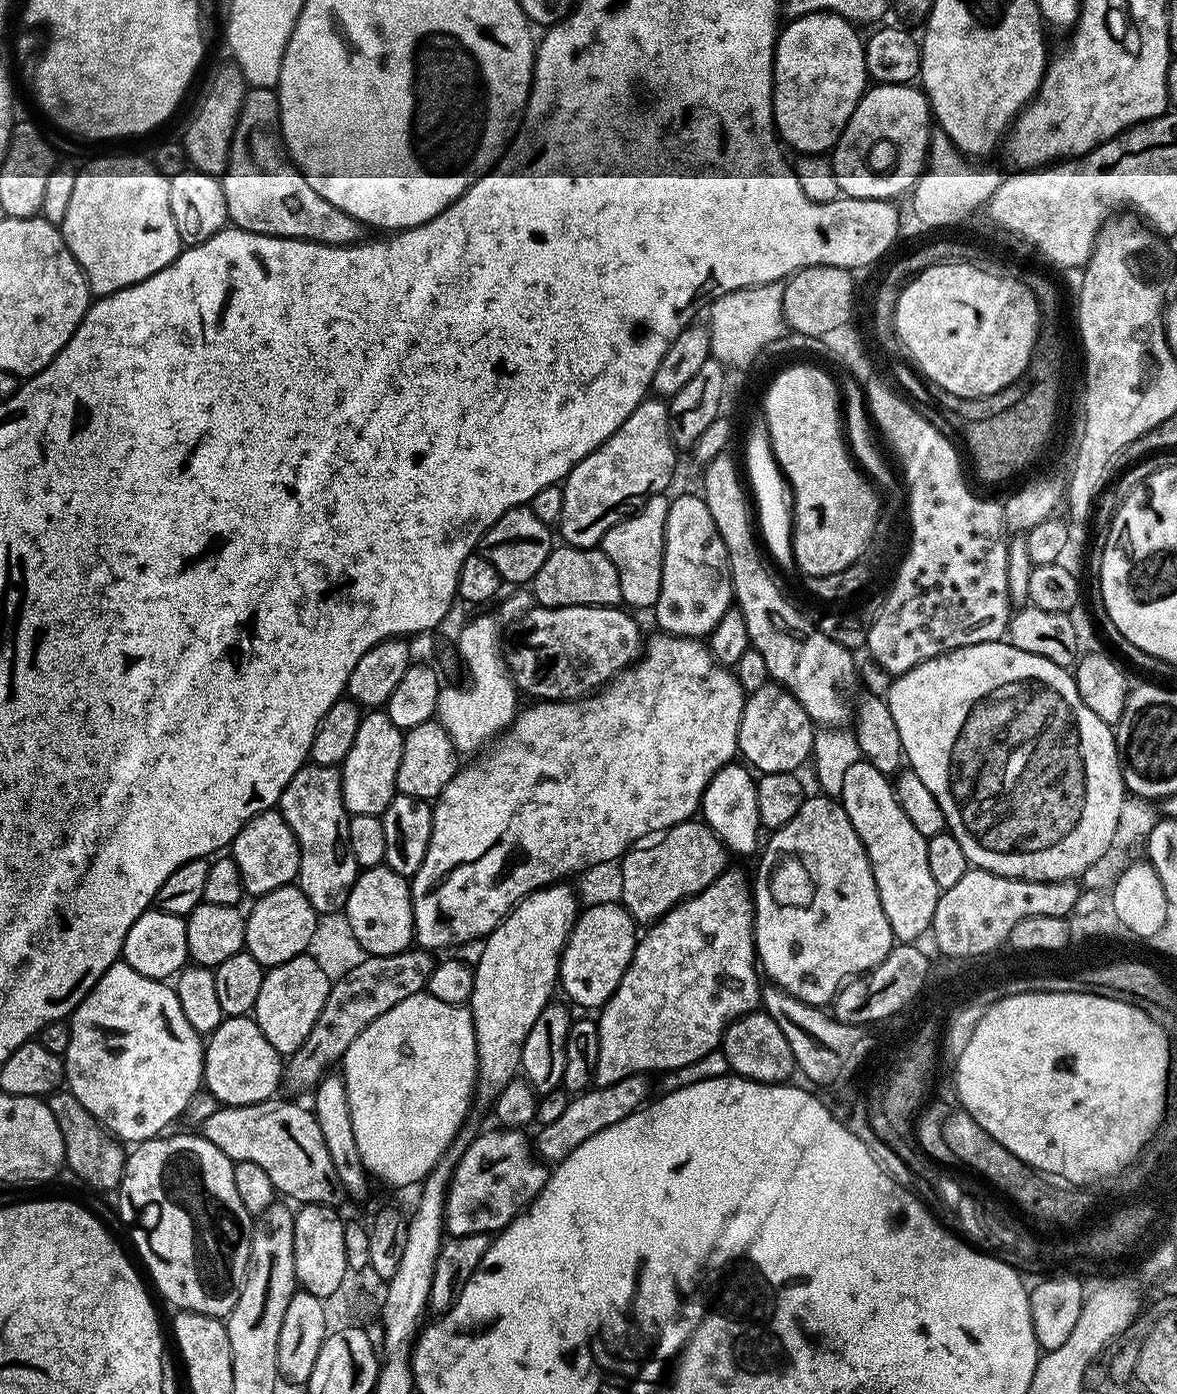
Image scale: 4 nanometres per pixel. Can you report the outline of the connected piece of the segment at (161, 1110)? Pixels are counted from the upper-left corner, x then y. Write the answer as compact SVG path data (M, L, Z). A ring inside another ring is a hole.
M123 962L114 963L102 974L102 978L98 978L96 985L88 991L86 998L72 1013L70 1023L72 1025L70 1046L62 1057L67 1091L72 1092L74 1098L78 1098L78 1102L82 1102L82 1106L86 1106L86 1110L90 1110L92 1117L98 1123L103 1124L117 1140L135 1146L141 1140L156 1139L167 1129L164 1128L167 1124L174 1123L187 1110L188 1103L196 1096L196 1091L201 1091L204 1079L205 1041L202 1039L201 1033L196 1032L194 1026L190 1026L189 1020L186 1019L186 1013L182 1010L182 1002L178 1002L178 994L171 983L146 978L142 974L138 974L138 970L134 970L129 964Z

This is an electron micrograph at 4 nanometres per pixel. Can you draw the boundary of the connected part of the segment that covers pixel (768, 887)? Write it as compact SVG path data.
M825 794L817 795L809 795L802 802L798 814L794 814L794 818L790 818L790 822L786 822L786 826L775 829L769 835L772 837L769 838L768 845L766 845L767 840L763 845L763 848L765 847L764 853L762 853L763 848L759 853L761 856L760 865L756 868L756 880L754 876L754 911L756 913L754 931L758 964L763 975L767 979L769 976L772 979L769 981L775 987L782 989L787 996L793 996L794 999L802 1001L803 1004L828 1006L833 1003L845 982L859 977L861 974L870 973L890 954L894 945L894 937L890 930L890 922L886 922L886 910L882 910L882 902L878 898L878 886L874 882L874 870L870 866L870 858L862 846L862 838L858 838L858 830L854 830L854 822L850 822L850 818L839 799Z

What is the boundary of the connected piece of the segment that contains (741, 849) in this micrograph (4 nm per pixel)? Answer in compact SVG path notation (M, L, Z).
M733 762L722 770L718 770L718 774L714 774L714 778L710 778L710 782L704 791L702 801L703 823L714 830L714 834L728 849L729 853L736 855L737 852L740 856L748 856L752 851L755 853L761 843L762 825L758 814L756 782L757 777L743 763Z

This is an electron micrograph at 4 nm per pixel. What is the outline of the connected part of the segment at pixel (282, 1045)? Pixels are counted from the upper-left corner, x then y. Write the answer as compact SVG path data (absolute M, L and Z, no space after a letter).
M307 954L290 958L265 971L262 990L254 1009L254 1019L262 1034L266 1034L266 1042L270 1042L270 1046L274 1046L281 1057L288 1058L306 1042L310 1030L314 1030L314 1024L326 1005L329 987L329 976Z

